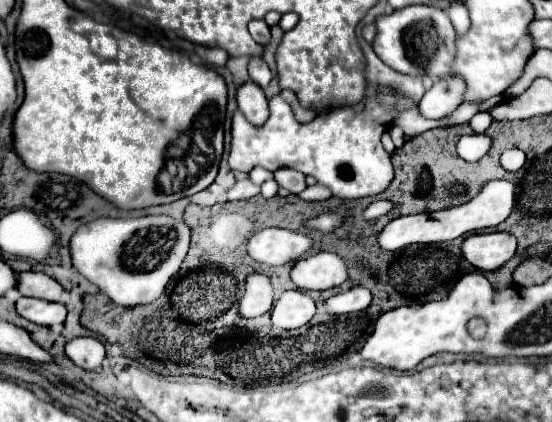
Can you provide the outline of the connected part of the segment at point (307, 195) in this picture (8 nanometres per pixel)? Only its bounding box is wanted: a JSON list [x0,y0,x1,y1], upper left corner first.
[300,185,332,201]

